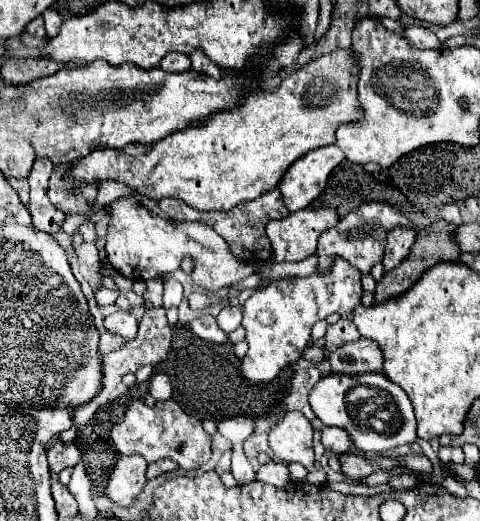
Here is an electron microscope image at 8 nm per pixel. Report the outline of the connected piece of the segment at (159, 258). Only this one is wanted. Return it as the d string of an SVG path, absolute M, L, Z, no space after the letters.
M135 196L119 198L111 204L111 224L105 250L113 268L131 280L151 280L161 274L171 274L189 256L193 258L191 280L207 292L231 288L255 270L253 266L233 258L233 254L229 254L229 246L225 246L225 238L213 232L211 226L205 226L205 222L165 220L141 206Z

